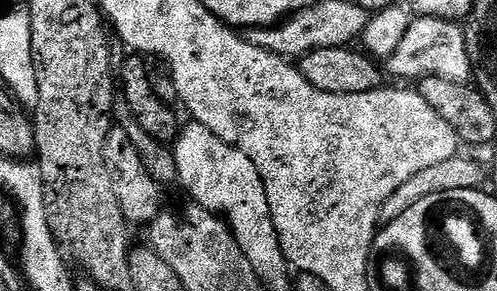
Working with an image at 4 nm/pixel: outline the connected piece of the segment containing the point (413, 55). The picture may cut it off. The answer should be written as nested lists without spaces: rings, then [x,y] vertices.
[[[419,16],[412,19],[401,44],[394,50],[391,57],[385,60],[388,73],[400,76],[400,81],[418,82],[427,76],[449,78],[462,84],[470,81],[473,76],[469,50],[467,49],[466,31],[454,20],[443,20],[441,17]]]

